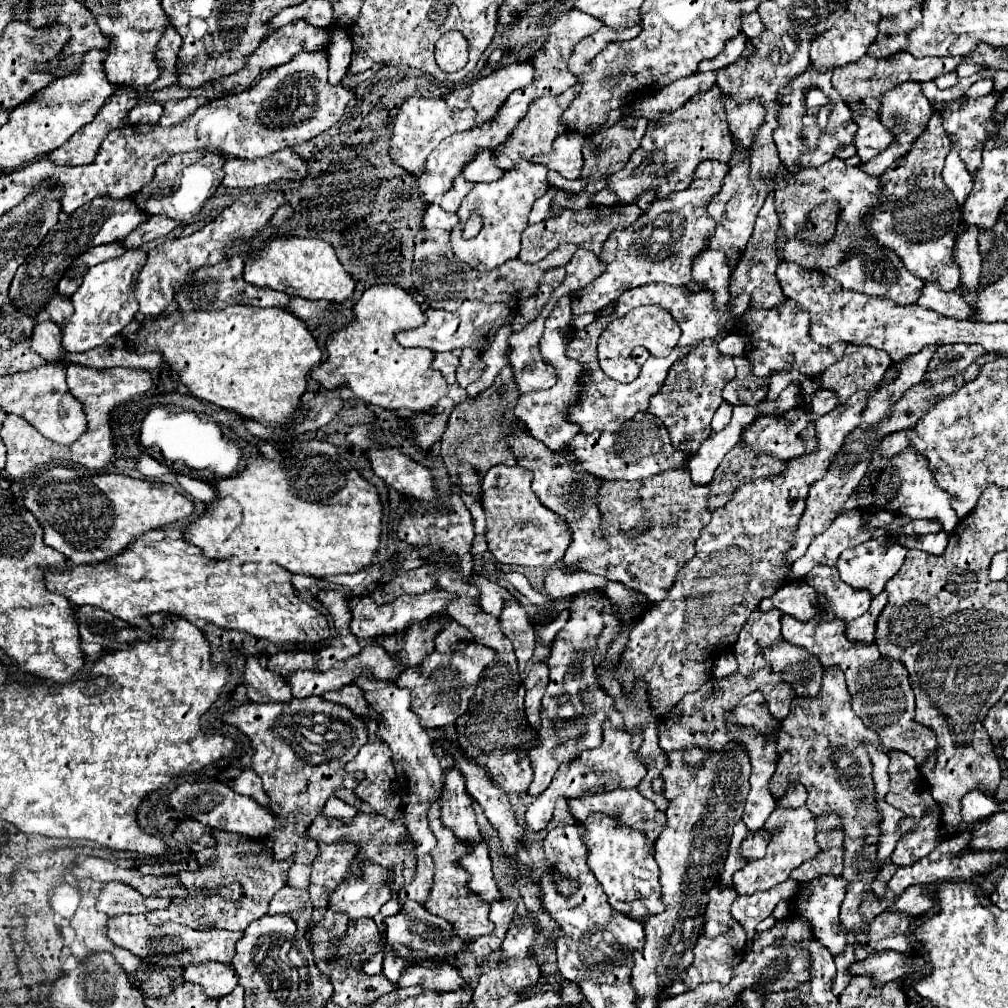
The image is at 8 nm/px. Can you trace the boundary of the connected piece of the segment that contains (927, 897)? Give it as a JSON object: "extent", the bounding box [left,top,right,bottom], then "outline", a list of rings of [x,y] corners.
{"extent":[888,885,934,917],"outline":[[[912,885],[890,905],[888,911],[908,913],[908,915],[916,917],[916,915],[926,913],[932,905],[934,905],[934,901],[932,901],[932,895],[928,893],[928,889],[924,885]]]}

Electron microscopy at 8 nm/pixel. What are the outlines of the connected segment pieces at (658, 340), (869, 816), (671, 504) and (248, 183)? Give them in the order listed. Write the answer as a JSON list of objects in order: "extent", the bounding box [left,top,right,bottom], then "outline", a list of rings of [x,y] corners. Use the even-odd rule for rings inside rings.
[{"extent":[598,305,682,383],"outline":[[[648,305],[648,307],[636,307],[630,313],[626,313],[624,317],[612,321],[600,335],[598,341],[598,359],[600,359],[600,369],[610,378],[620,383],[631,383],[634,381],[639,373],[640,367],[630,357],[632,349],[642,345],[646,347],[652,355],[658,357],[666,357],[672,347],[678,345],[682,331],[678,327],[678,323],[674,321],[674,317],[662,309],[660,305]]]},{"extent":[770,667,880,995],"outline":[[[826,667],[822,685],[816,697],[796,697],[792,699],[792,707],[788,717],[780,723],[778,731],[778,767],[774,777],[770,779],[770,793],[778,799],[792,781],[800,781],[808,789],[806,807],[812,815],[820,815],[826,811],[834,811],[842,817],[844,827],[844,873],[842,877],[848,881],[846,899],[840,909],[842,927],[848,931],[848,947],[840,957],[834,957],[836,977],[832,983],[834,995],[840,995],[850,981],[848,967],[856,961],[852,943],[856,941],[858,931],[866,931],[862,915],[858,913],[858,905],[862,901],[862,893],[870,891],[870,885],[876,877],[876,837],[880,813],[872,805],[872,765],[868,761],[868,753],[864,743],[880,745],[876,733],[868,729],[860,717],[850,707],[850,693],[844,683],[844,673],[838,667]],[[852,755],[856,763],[838,763],[840,757]]]},{"extent":[562,469,712,601],"outline":[[[674,469],[668,473],[658,473],[656,477],[640,479],[640,481],[606,481],[600,487],[600,507],[604,513],[604,531],[608,533],[610,549],[608,553],[602,553],[600,557],[592,557],[592,561],[584,561],[584,565],[578,565],[576,569],[568,569],[562,565],[564,571],[592,571],[596,575],[602,575],[610,581],[618,581],[626,585],[628,589],[644,593],[650,601],[660,601],[666,597],[666,591],[672,587],[672,581],[676,579],[676,573],[682,569],[690,557],[694,557],[694,543],[696,537],[700,537],[700,529],[708,525],[712,511],[708,509],[708,497],[710,497],[710,485],[694,485],[690,479],[688,469]],[[648,523],[648,529],[642,531],[636,537],[630,537],[628,533],[636,527]]]},{"extent":[224,149,308,187],"outline":[[[282,149],[274,155],[244,161],[228,157],[224,161],[224,187],[254,187],[254,185],[268,185],[276,180],[290,179],[290,181],[304,181],[308,175],[308,163],[300,159],[290,149]]]}]

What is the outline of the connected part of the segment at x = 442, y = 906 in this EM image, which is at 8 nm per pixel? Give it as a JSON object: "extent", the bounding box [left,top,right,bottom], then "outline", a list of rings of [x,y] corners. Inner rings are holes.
{"extent":[424,799,494,939],"outline":[[[442,799],[434,801],[432,807],[428,809],[428,821],[430,821],[430,829],[434,833],[434,837],[438,839],[438,845],[434,847],[434,851],[430,853],[432,859],[434,859],[434,883],[432,883],[432,889],[430,889],[430,897],[428,901],[424,903],[426,911],[430,911],[432,915],[438,915],[442,919],[446,919],[448,923],[454,925],[456,933],[460,937],[468,937],[468,939],[476,939],[480,935],[488,935],[492,933],[494,925],[492,921],[488,919],[488,913],[490,913],[490,903],[484,901],[478,893],[472,893],[468,889],[468,881],[470,881],[470,875],[466,873],[466,869],[462,869],[460,865],[460,857],[472,853],[474,845],[470,843],[464,843],[460,841],[448,827],[442,825],[442,819],[440,819],[440,807],[442,807]]]}

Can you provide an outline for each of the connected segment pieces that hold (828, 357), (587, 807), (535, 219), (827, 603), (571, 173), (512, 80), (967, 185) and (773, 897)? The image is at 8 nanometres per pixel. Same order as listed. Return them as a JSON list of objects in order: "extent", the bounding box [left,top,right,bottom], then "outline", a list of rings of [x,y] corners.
[{"extent":[738,301,846,377],"outline":[[[786,301],[780,307],[774,309],[760,309],[752,311],[748,309],[744,317],[740,319],[738,335],[744,339],[744,357],[752,363],[752,373],[758,377],[770,377],[776,371],[800,371],[806,377],[818,375],[830,365],[838,363],[844,357],[846,343],[834,343],[830,347],[818,345],[812,341],[808,333],[808,317],[802,309],[796,307],[794,301]]]},{"extent":[568,789,666,845],"outline":[[[614,789],[608,793],[594,793],[594,795],[586,793],[582,797],[568,799],[568,811],[570,811],[572,819],[576,819],[576,821],[586,821],[588,815],[592,815],[592,813],[610,815],[616,819],[616,823],[644,833],[646,843],[650,843],[650,845],[656,841],[656,837],[660,835],[660,829],[666,825],[666,815],[662,811],[658,811],[656,805],[652,801],[648,801],[646,797],[642,797],[636,789]]]},{"extent":[528,187,573,225],"outline":[[[549,187],[546,194],[540,198],[538,198],[534,202],[531,213],[528,218],[529,225],[533,225],[534,223],[538,223],[538,222],[542,221],[543,219],[545,219],[545,217],[548,216],[548,204],[552,201],[554,195],[556,194],[554,192],[561,192],[561,194],[563,194],[567,197],[573,196],[572,194],[569,194],[564,190],[560,190],[556,187]]]},{"extent":[804,565,872,621],"outline":[[[814,565],[804,581],[816,589],[816,595],[820,595],[820,607],[828,613],[834,613],[842,621],[852,621],[870,607],[872,595],[864,589],[852,589],[840,581],[836,567]]]},{"extent":[532,133,584,179],"outline":[[[564,133],[554,141],[554,153],[548,157],[536,157],[532,161],[546,165],[552,171],[558,171],[566,179],[576,179],[580,177],[582,171],[582,145],[584,145],[584,135],[580,133]]]},{"extent":[444,63,516,125],"outline":[[[516,63],[506,65],[486,77],[480,77],[476,83],[462,87],[444,99],[448,105],[466,109],[476,109],[476,125],[482,125],[484,121],[490,121],[496,117],[508,95],[516,89]]]},{"extent":[942,144,974,207],"outline":[[[952,144],[950,153],[945,159],[944,168],[942,171],[942,178],[946,187],[952,191],[952,195],[956,197],[958,205],[962,207],[966,203],[966,197],[972,191],[974,179],[968,169],[964,167],[964,161],[959,157],[959,149]]]},{"extent":[732,879,798,951],"outline":[[[788,879],[764,893],[752,893],[750,897],[736,897],[732,905],[732,917],[744,927],[746,931],[746,951],[752,947],[752,939],[756,935],[756,925],[770,917],[776,903],[782,899],[792,899],[796,893],[798,883],[794,879]]]}]

